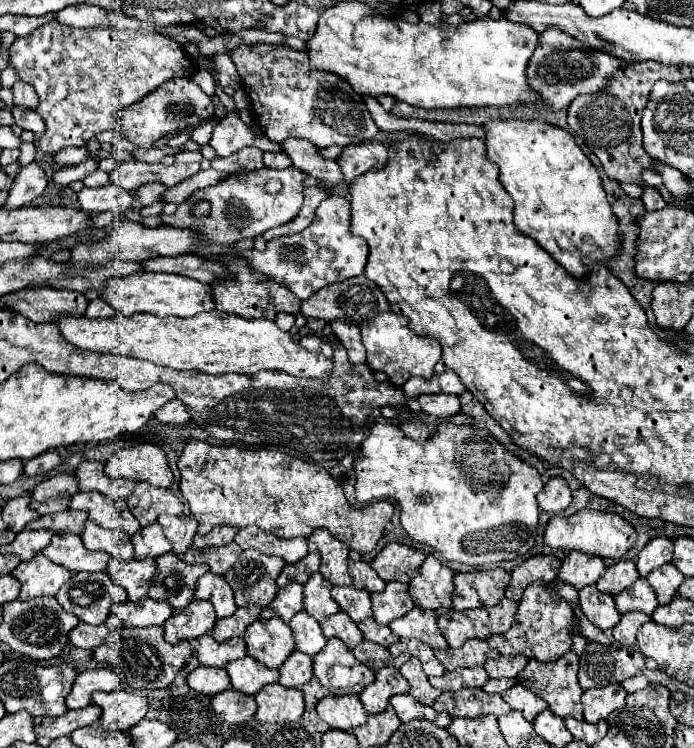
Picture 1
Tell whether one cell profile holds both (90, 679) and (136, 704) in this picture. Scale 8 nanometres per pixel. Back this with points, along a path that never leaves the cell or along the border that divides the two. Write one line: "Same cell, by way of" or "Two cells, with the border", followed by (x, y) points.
Two cells, with the border (92, 703), (92, 697), (94, 693), (97, 693), (98, 691), (112, 692), (113, 690), (116, 690), (120, 687)

